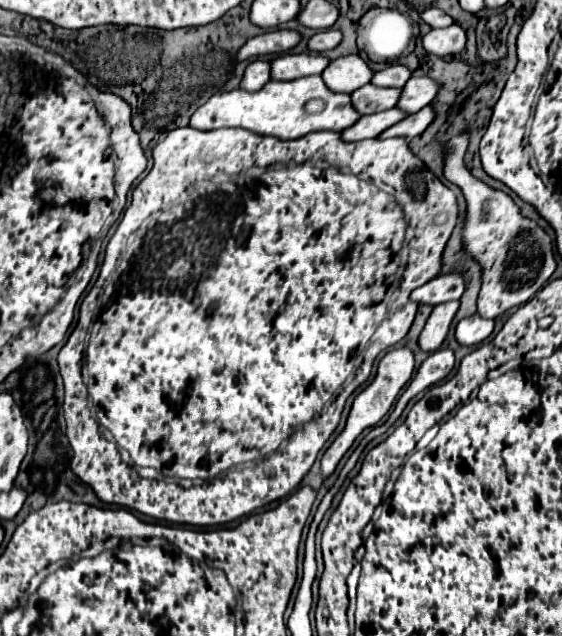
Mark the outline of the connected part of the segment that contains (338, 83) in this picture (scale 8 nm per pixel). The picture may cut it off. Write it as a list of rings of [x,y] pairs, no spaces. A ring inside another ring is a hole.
[[[356,54],[332,60],[328,68],[322,72],[326,86],[334,92],[344,92],[344,94],[352,94],[360,86],[368,84],[372,76],[374,72],[370,70],[370,66]]]

